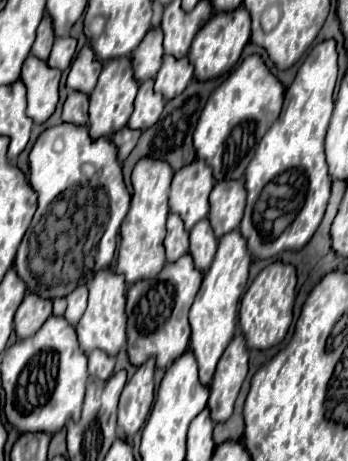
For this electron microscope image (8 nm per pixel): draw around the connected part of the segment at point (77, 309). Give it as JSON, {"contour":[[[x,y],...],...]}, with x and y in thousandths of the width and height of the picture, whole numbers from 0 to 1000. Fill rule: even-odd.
{"contour":[[[221,620],[198,642],[193,642],[193,677],[187,677],[187,694],[204,703],[204,707],[221,707],[221,698],[233,694],[233,681],[244,677],[244,664],[250,664],[250,620]]]}

